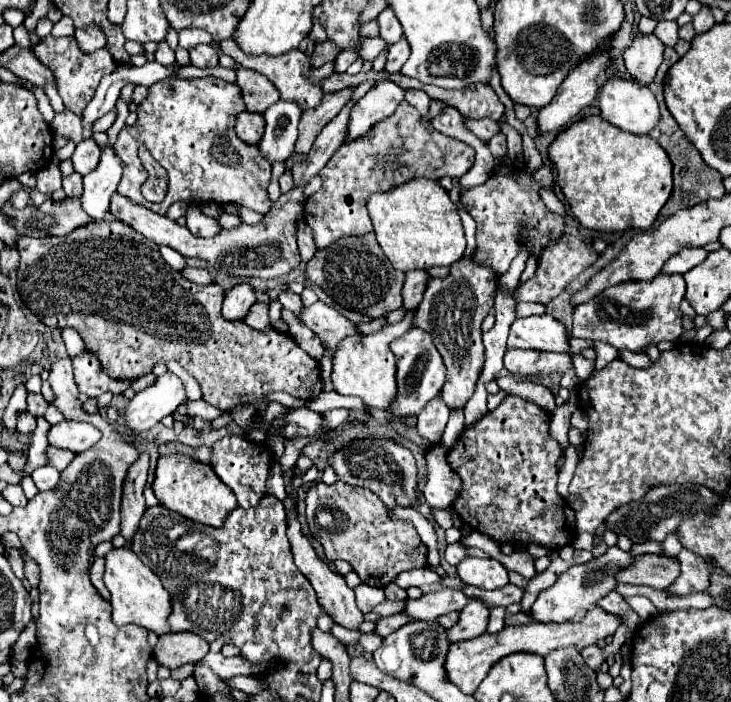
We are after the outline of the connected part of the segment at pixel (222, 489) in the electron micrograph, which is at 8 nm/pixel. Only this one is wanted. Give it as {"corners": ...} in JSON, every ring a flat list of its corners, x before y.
{"corners":[[163,455,157,461,153,491,161,505,165,505,171,511,181,513,183,517,211,525,211,527,223,527,225,515,237,507,237,499,233,491,217,477,211,465,201,463,193,459,191,455]]}

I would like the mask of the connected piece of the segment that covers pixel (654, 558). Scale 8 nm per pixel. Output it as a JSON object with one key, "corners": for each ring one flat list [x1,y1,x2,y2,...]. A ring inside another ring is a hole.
{"corners":[[641,555,633,567,617,573,617,581,631,585,649,585,653,589,667,589,679,577,679,561,665,555]]}

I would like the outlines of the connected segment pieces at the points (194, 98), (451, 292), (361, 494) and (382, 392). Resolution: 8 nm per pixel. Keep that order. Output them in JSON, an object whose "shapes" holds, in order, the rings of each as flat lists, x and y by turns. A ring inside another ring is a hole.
{"shapes":[[[169,77,153,83,149,87,147,99,139,103,137,125,125,125,115,141,115,151,123,159,123,177,117,191,129,201,143,205,159,215,165,215,171,203,183,199,191,205,199,201,219,205,237,203,267,215,273,205,267,193,271,181,271,165,265,163,261,155,257,155,255,145,247,145,235,135,235,117,241,111,245,111,241,89,235,83,227,83,217,77],[141,143,169,173,169,191,159,205,149,203,141,193,137,179,137,145]],[[461,259,451,267,449,277,431,279,421,305,417,307,417,323,423,331,433,335,433,343,439,349,447,367,447,381,441,391,445,405,455,411,463,409,475,391,477,377,483,367,483,341,481,323,495,303,495,275,489,267,475,259]],[[315,481,305,497,305,503,307,503,309,529,321,541,321,545,325,549,325,557,329,561,337,561,337,559,347,561,353,567,353,571,361,577,363,583,367,583,371,587,387,587,399,573,409,571,409,569,427,567,427,545,417,535,413,523,391,519,389,507,385,507,385,503,369,489,351,487,341,481,337,481,333,485]],[[411,309,399,323,387,325,377,333,343,339,333,359,333,373,331,373,333,389,341,395,357,395,369,407,391,409,391,403,397,395,397,375,395,375,397,365,395,365,395,355,389,349,389,343,405,335,409,329,413,329,413,321,415,321,415,309]]]}

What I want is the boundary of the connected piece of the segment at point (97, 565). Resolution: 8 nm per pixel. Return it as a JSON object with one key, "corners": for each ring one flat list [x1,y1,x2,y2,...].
{"corners":[[97,557,97,559,93,561,91,569,89,569,89,577,91,577,91,583,95,585,95,589,99,591,99,595,105,597,105,599,111,599,111,593,109,593,109,589,107,589,105,583,103,583,103,565,105,565,103,557]]}

